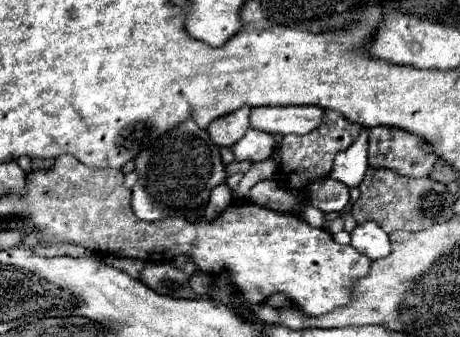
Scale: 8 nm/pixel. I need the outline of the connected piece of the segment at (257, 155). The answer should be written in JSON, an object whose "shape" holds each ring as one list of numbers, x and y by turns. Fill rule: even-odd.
{"shape":[[248,128,246,134,232,146,232,154,236,162,260,162,270,158,274,150,274,136]]}

